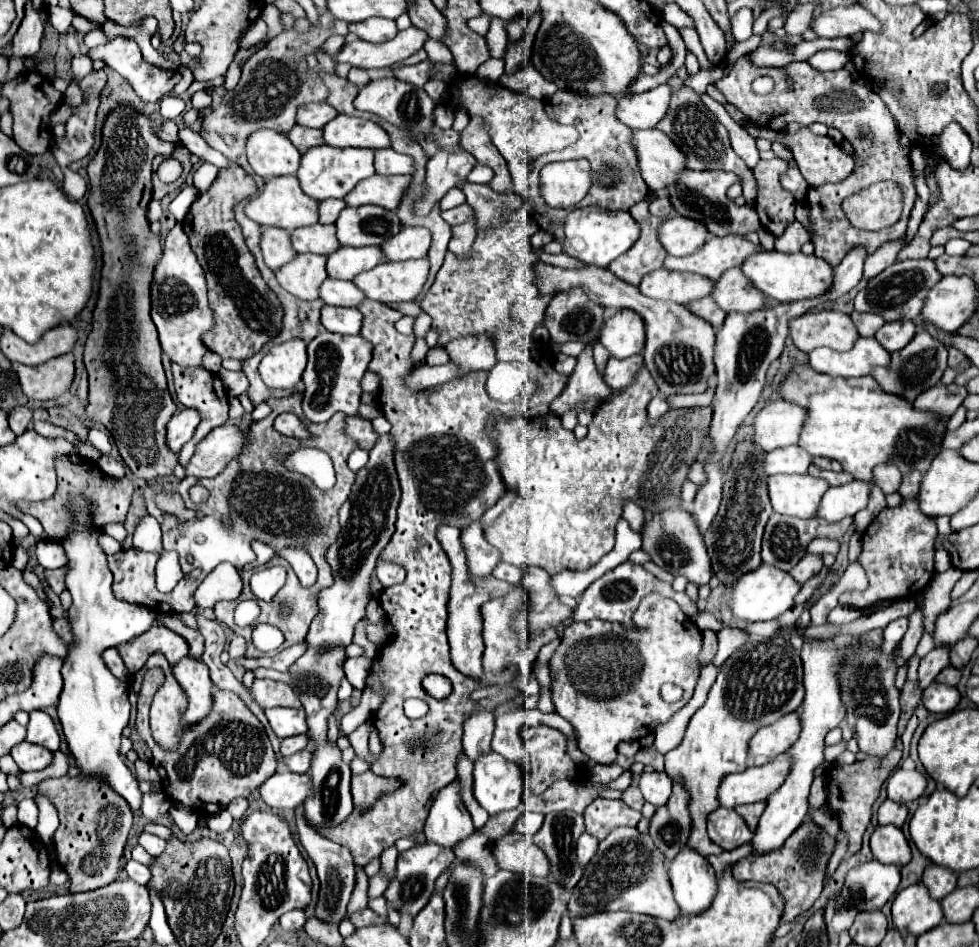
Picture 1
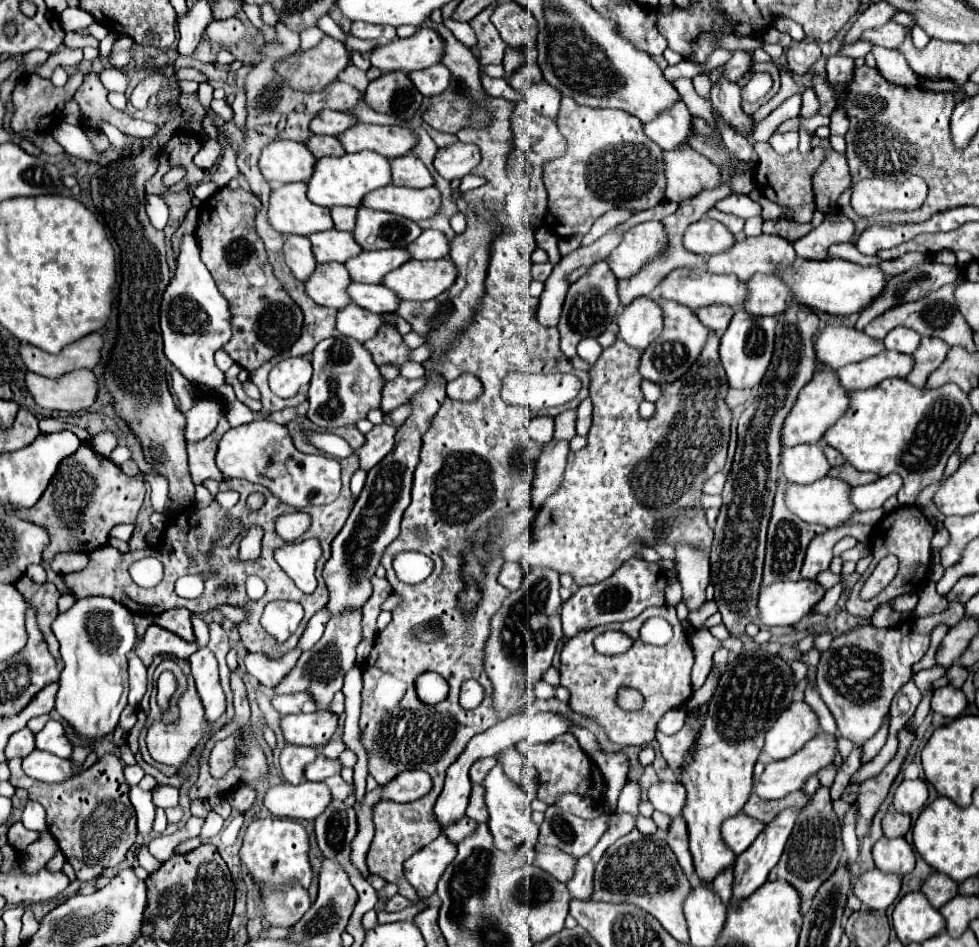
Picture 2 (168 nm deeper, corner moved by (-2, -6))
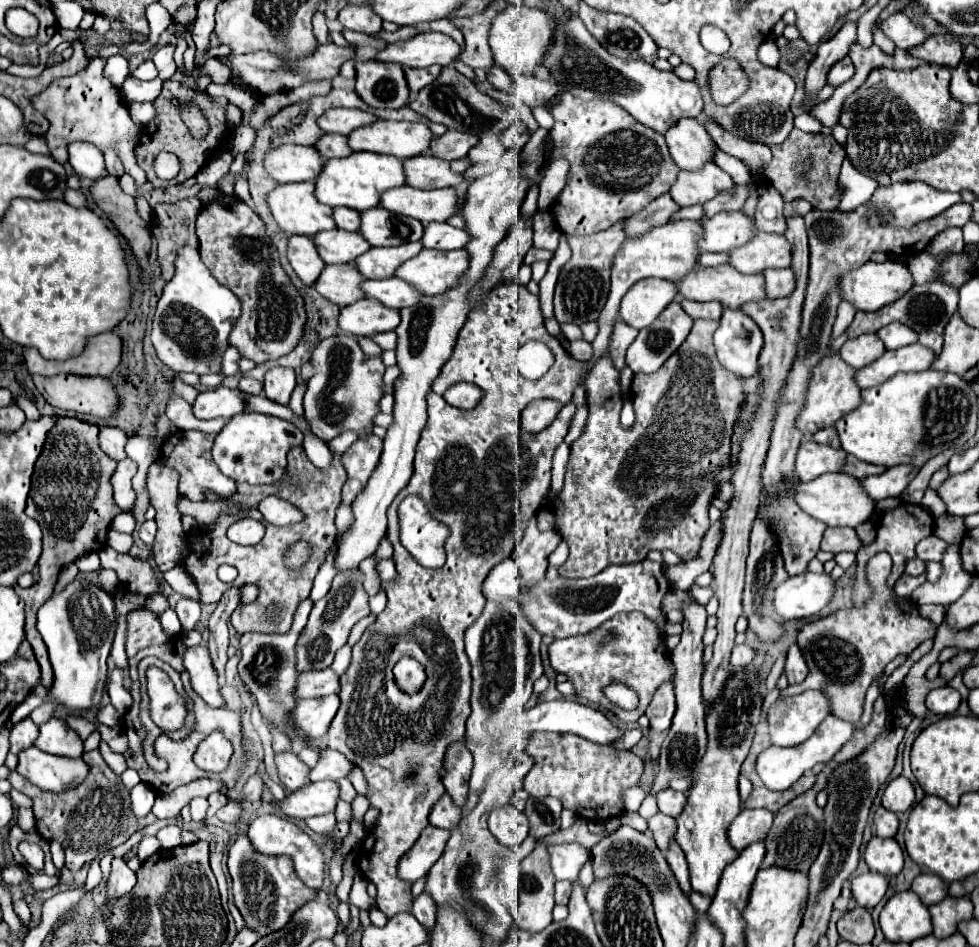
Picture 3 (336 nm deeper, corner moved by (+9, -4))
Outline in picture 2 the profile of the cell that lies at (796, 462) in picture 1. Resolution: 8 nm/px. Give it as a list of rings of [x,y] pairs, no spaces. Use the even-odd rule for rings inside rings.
[[[799,444],[781,452],[781,474],[793,484],[811,484],[827,476],[829,462],[819,444]]]

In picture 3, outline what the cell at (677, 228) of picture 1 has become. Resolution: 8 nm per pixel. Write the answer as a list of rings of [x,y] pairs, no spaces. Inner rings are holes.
[[[720,212],[704,222],[704,234],[698,240],[698,248],[706,252],[726,252],[736,246],[744,246],[754,238],[754,218],[738,212]]]

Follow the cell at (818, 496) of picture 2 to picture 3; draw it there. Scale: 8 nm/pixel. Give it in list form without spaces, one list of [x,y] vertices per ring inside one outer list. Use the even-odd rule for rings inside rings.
[[[842,472],[824,474],[812,482],[798,484],[796,502],[804,512],[814,516],[816,520],[822,520],[828,526],[850,526],[850,528],[864,524],[876,508],[876,502],[872,502],[872,498],[868,498],[868,494],[864,494],[860,480],[852,478],[850,474],[842,474]]]

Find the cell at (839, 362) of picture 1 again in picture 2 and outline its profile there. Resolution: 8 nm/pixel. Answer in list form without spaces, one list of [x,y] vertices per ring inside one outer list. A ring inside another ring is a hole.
[[[885,350],[881,354],[869,356],[867,360],[837,368],[835,374],[845,390],[855,390],[877,386],[885,378],[905,378],[911,366],[913,366],[911,356]]]

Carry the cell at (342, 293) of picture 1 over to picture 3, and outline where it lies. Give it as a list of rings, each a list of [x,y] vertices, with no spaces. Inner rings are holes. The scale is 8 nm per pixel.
[[[396,276],[386,278],[386,280],[366,280],[362,288],[368,298],[376,298],[384,306],[390,306],[390,308],[414,306],[424,296],[414,286],[408,286],[408,282]]]

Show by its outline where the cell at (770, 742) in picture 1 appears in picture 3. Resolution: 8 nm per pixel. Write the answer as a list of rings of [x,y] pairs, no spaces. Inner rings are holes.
[[[808,690],[798,696],[776,700],[768,710],[768,730],[772,744],[796,746],[804,742],[814,734],[828,714],[828,696],[818,690]]]

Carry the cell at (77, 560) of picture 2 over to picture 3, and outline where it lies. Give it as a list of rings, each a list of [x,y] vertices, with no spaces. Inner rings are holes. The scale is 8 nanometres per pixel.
[[[88,552],[88,554],[80,556],[74,564],[78,566],[80,572],[96,572],[100,568],[100,558],[96,552]]]

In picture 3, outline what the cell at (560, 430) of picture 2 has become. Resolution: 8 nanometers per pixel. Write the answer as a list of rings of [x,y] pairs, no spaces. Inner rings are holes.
[[[514,282],[500,284],[492,288],[486,298],[484,306],[476,308],[468,314],[464,328],[458,332],[454,350],[440,370],[432,390],[428,392],[428,424],[422,430],[420,442],[416,446],[416,460],[414,460],[414,474],[402,492],[394,498],[392,506],[388,508],[388,538],[394,544],[394,562],[396,562],[396,580],[386,586],[388,604],[384,612],[378,614],[378,620],[366,628],[360,642],[354,644],[352,662],[344,676],[340,678],[340,708],[330,724],[326,744],[332,750],[342,752],[350,762],[362,768],[368,790],[370,790],[370,806],[380,810],[378,822],[370,829],[369,835],[363,840],[361,847],[364,854],[360,854],[359,871],[370,882],[376,884],[378,896],[376,906],[388,918],[398,912],[410,912],[412,908],[412,882],[404,882],[396,876],[396,864],[400,858],[414,846],[420,832],[428,826],[430,808],[438,802],[438,798],[446,792],[440,778],[436,778],[436,770],[440,770],[440,762],[444,760],[444,752],[448,744],[462,740],[466,730],[466,718],[470,714],[470,662],[464,652],[464,632],[466,628],[476,622],[484,608],[482,596],[482,582],[488,572],[508,558],[514,546],[524,538],[526,522],[538,512],[544,494],[550,488],[550,470],[552,470],[552,454],[564,442],[568,434],[572,416],[576,412],[574,404],[566,404],[556,420],[538,434],[530,434],[522,428],[522,412],[524,408],[538,398],[556,398],[556,400],[570,400],[570,394],[578,382],[584,364],[574,360],[566,348],[548,334],[544,326],[544,318],[540,312],[538,296],[530,294],[526,286]],[[528,340],[544,342],[554,354],[554,366],[540,378],[528,380],[516,370],[516,350],[526,344]],[[458,382],[472,382],[484,390],[480,406],[474,410],[460,410],[450,406],[440,394],[444,394],[450,386]],[[408,494],[420,494],[428,504],[430,514],[436,520],[442,520],[450,528],[450,536],[446,540],[446,564],[438,570],[422,568],[416,560],[408,554],[408,550],[400,544],[400,524],[398,524],[398,504]],[[410,656],[418,660],[426,670],[424,688],[416,694],[402,692],[396,682],[392,668],[402,658]]]

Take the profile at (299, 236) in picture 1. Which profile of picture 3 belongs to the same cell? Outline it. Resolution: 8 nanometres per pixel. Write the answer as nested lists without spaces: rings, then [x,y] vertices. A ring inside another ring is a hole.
[[[340,228],[316,234],[314,242],[326,264],[350,264],[360,254],[372,248],[368,246],[368,242],[364,242],[364,238],[360,238],[358,232],[348,232]]]

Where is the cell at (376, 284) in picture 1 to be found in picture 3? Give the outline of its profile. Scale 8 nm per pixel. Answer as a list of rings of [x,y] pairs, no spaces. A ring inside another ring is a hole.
[[[428,250],[404,262],[396,276],[414,284],[424,294],[442,294],[458,286],[468,270],[468,250]]]

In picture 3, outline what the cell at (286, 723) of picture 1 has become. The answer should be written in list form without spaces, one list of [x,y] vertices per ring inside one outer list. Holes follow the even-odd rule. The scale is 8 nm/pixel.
[[[330,694],[328,698],[298,700],[290,720],[296,726],[296,730],[306,738],[312,738],[312,740],[324,738],[332,718],[336,716],[338,706],[340,706],[338,694]]]

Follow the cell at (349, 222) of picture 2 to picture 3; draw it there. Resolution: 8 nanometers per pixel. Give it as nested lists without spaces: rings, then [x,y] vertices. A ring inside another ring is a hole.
[[[334,208],[334,220],[338,228],[356,232],[360,230],[360,212],[358,210],[348,210],[348,208]]]

